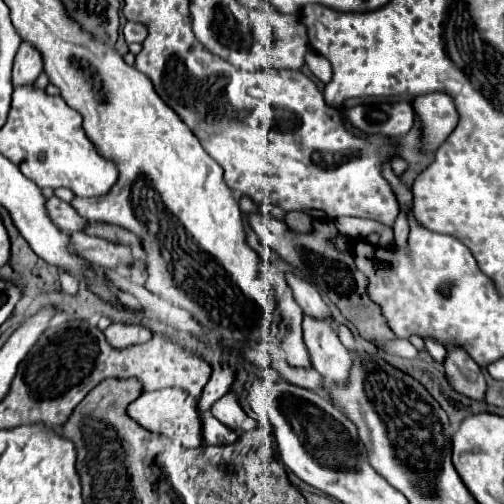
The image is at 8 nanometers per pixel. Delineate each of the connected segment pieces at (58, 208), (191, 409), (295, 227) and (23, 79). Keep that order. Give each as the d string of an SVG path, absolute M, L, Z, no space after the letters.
M51 196L49 202L47 202L47 210L49 210L49 216L51 220L67 234L73 234L73 232L85 232L85 228L89 228L89 220L77 216L77 210L63 202L61 198L57 196Z
M165 388L165 390L157 390L157 392L143 392L135 402L129 404L127 412L129 412L129 418L133 418L137 424L141 424L141 428L167 436L167 438L183 438L183 446L189 448L191 440L187 438L183 426L199 426L199 444L201 444L201 416L199 416L195 404L197 402L187 392L183 392L179 388Z
M289 212L291 216L291 230L293 232L297 232L297 234L309 234L309 232L313 232L313 220L311 220L311 216L309 214L305 214L305 212Z
M21 40L21 46L15 56L15 66L13 66L13 84L15 86L33 84L41 72L43 72L41 54L27 40Z

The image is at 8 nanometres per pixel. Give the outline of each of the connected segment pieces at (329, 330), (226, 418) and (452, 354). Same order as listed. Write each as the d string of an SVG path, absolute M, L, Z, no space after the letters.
M303 316L301 328L313 368L325 380L345 382L351 366L351 356L349 350L339 342L333 324L329 324L329 320L321 322L313 320L313 316Z
M225 394L221 400L217 400L211 408L211 414L217 416L217 420L221 420L221 424L225 424L227 428L233 428L239 436L243 434L243 420L247 418L245 412L241 410L237 396L235 394Z
M447 344L447 356L445 356L445 374L449 376L451 386L475 400L485 398L485 378L481 374L481 368L477 362L471 360L471 356L457 344Z

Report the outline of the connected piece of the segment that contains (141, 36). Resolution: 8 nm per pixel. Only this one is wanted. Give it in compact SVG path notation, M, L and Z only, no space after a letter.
M127 22L123 28L123 34L125 34L127 44L143 42L147 38L147 28L143 24L137 24L137 22Z

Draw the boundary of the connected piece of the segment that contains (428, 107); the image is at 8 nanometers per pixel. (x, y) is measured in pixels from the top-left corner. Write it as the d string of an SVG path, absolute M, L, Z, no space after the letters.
M433 92L417 96L411 102L421 120L421 146L425 154L433 154L457 126L457 110L449 94Z

